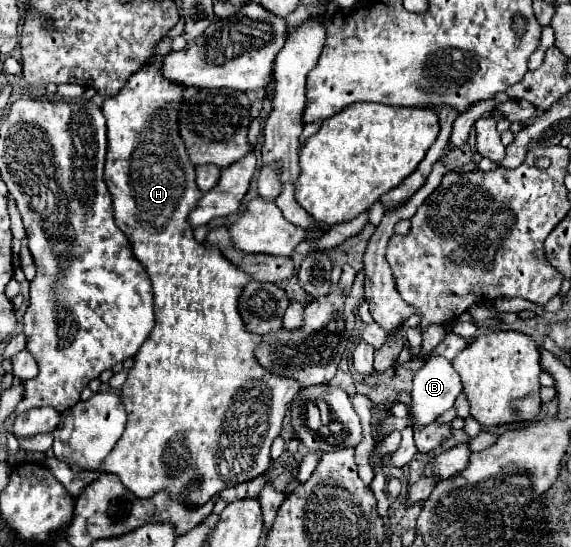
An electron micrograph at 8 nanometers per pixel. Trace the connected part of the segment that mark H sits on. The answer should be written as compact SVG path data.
M145 66L145 70L139 70L137 74L129 76L129 82L113 96L105 98L103 102L103 116L107 118L107 140L109 140L109 148L107 148L107 162L105 162L105 182L109 186L111 198L113 198L113 210L115 210L115 222L117 226L127 234L127 238L133 244L133 254L145 264L147 274L151 276L153 282L153 296L155 296L155 328L149 334L149 338L143 342L143 346L139 348L139 352L135 354L135 364L129 370L129 378L121 388L121 400L125 404L127 410L127 426L123 436L119 438L117 446L111 450L109 458L105 458L103 466L99 468L99 472L111 472L117 474L121 478L121 482L139 498L149 498L153 494L157 494L159 490L167 490L169 494L181 494L189 488L191 482L201 478L201 488L191 488L189 494L185 496L187 502L191 504L201 504L207 502L211 496L217 496L223 488L247 482L251 478L257 478L259 474L263 474L271 462L269 456L269 448L273 444L273 440L281 434L281 426L283 426L283 416L291 404L291 400L295 398L295 394L299 392L299 382L293 382L291 378L285 378L281 374L273 374L271 370L265 370L265 366L261 366L255 360L253 350L261 344L261 336L257 334L249 334L241 314L239 314L239 296L241 290L245 288L245 284L249 284L253 278L249 278L239 266L233 266L233 262L229 262L219 250L217 246L209 246L205 242L197 242L193 236L193 228L189 224L189 214L197 208L197 202L201 200L201 190L195 184L195 166L193 162L189 162L189 154L185 150L185 144L181 142L181 134L177 130L177 114L181 112L183 106L183 86L177 86L175 82L169 82L169 78L165 78L161 74L161 66Z

